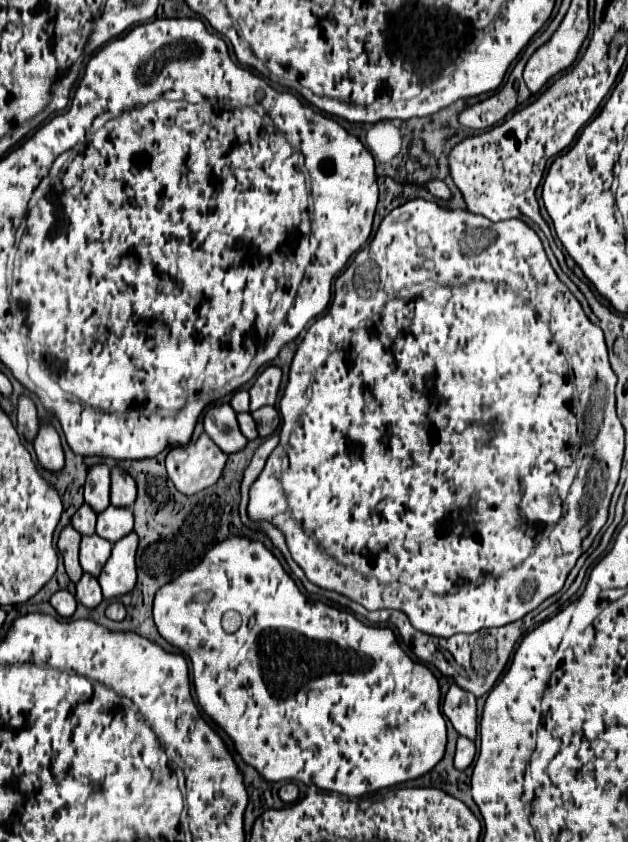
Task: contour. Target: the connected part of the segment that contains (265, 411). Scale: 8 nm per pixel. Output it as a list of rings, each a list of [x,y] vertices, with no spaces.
[[[260,407],[258,411],[252,413],[252,417],[256,421],[260,437],[272,435],[280,425],[280,417],[278,417],[278,411],[274,407]]]

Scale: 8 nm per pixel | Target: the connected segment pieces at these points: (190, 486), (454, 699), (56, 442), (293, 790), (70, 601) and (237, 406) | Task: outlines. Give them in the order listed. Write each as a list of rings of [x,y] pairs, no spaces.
[[[202,433],[196,441],[168,451],[166,471],[180,493],[194,495],[220,479],[226,459],[228,455],[222,453],[206,433]]]
[[[450,685],[448,693],[444,697],[442,711],[450,719],[450,723],[458,731],[458,735],[468,737],[468,739],[476,739],[476,729],[478,729],[476,697],[470,691],[460,689],[458,685]]]
[[[40,421],[38,435],[34,439],[34,449],[40,465],[50,471],[60,471],[64,467],[64,451],[60,445],[60,435],[52,423]]]
[[[284,783],[280,787],[280,799],[284,803],[294,803],[298,799],[298,787],[294,783]]]
[[[56,591],[50,597],[50,605],[56,609],[56,613],[60,617],[72,617],[72,613],[76,611],[76,597],[70,591]]]
[[[238,389],[234,391],[232,399],[230,399],[230,405],[236,413],[242,413],[242,411],[248,411],[248,403],[250,403],[250,397],[248,397],[248,391],[246,389]]]

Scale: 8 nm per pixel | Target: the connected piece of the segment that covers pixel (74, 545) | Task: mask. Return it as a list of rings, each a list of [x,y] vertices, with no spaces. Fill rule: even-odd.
[[[66,525],[58,535],[58,551],[62,553],[62,559],[64,559],[64,565],[66,565],[66,573],[74,583],[82,577],[82,567],[78,563],[80,539],[82,539],[82,535],[78,531],[74,531],[72,525]]]

